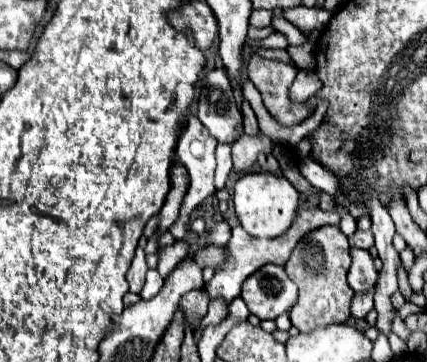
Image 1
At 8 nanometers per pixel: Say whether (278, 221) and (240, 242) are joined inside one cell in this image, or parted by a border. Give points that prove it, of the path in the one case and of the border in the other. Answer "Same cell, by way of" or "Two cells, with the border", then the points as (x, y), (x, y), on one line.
Two cells, with the border (240, 224), (253, 237), (279, 237), (279, 235), (282, 235), (289, 229), (294, 221), (302, 198)

